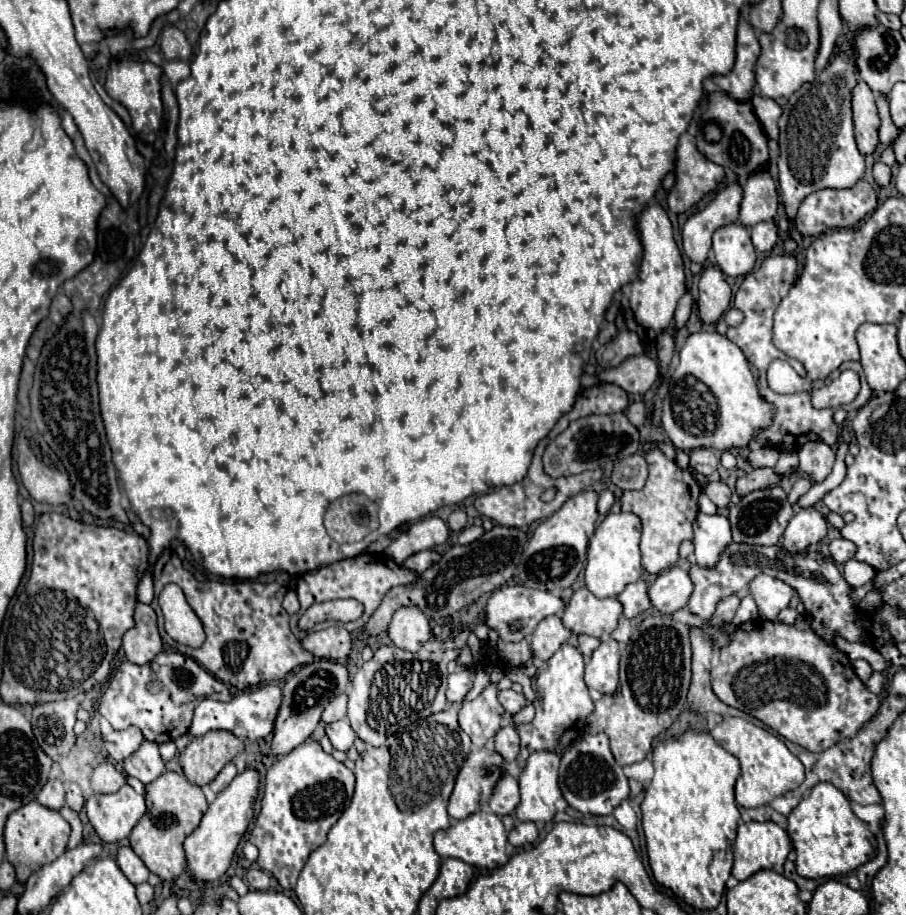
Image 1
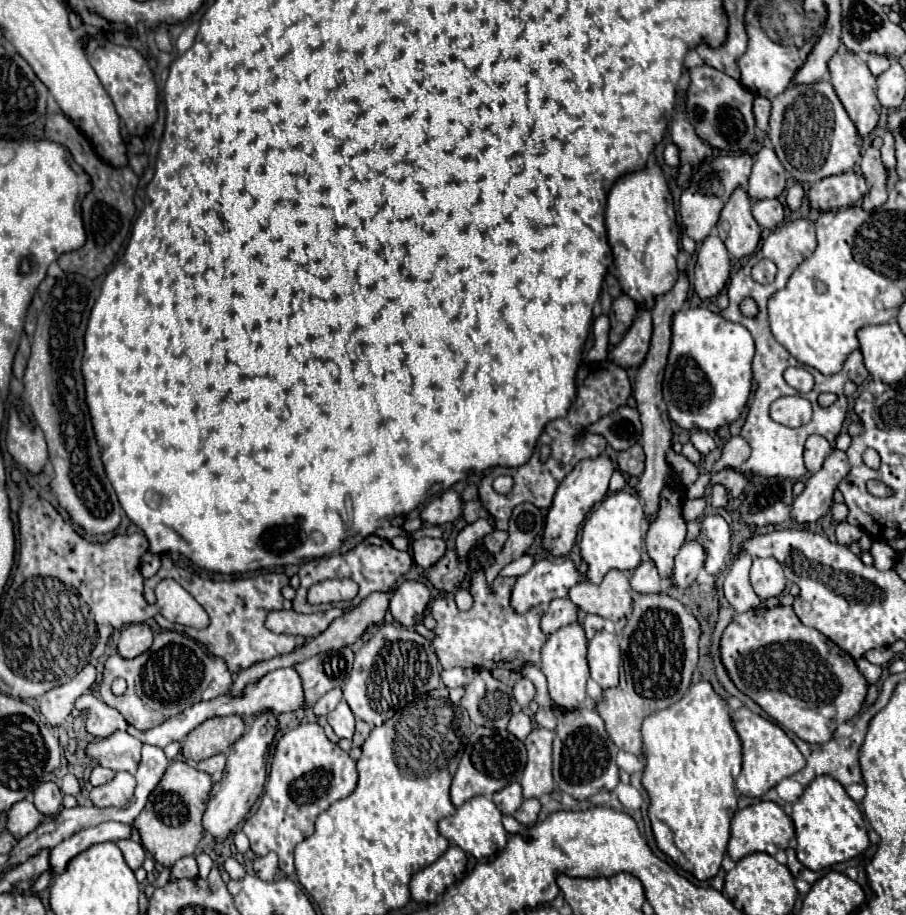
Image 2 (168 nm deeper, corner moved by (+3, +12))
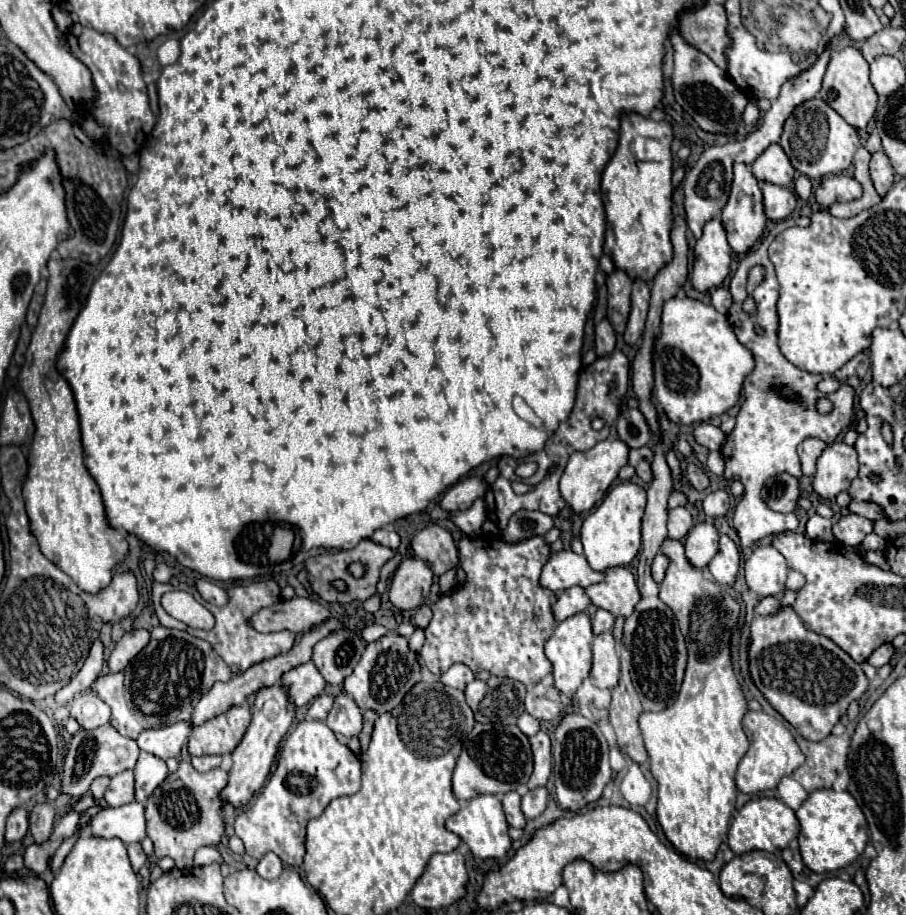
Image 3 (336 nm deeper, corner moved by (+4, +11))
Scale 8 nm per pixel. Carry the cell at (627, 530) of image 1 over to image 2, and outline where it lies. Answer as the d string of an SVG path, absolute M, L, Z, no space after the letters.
M620 490L614 494L608 494L600 506L586 518L580 538L580 554L582 560L588 562L588 580L594 584L600 584L604 574L612 568L630 572L640 564L640 552L642 552L642 520L644 510L634 492Z

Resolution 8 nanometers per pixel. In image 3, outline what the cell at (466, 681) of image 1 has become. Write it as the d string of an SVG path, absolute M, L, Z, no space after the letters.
M461 663L449 667L449 669L441 675L441 683L449 685L449 687L455 687L455 689L461 689L461 691L463 691L465 685L467 685L469 681L473 681L473 679L475 679L473 671L471 671L467 665L461 665Z

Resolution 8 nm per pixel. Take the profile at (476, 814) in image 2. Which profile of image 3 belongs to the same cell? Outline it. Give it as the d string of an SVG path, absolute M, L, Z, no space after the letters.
M477 795L473 797L465 807L461 807L455 815L451 815L445 823L445 827L455 833L475 857L481 859L501 859L511 849L511 837L507 833L509 825L503 815L501 801L495 795Z

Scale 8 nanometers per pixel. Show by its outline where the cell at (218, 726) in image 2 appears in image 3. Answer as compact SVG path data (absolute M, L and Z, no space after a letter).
M249 705L231 707L229 711L197 725L189 735L191 755L225 755L231 753L245 735L251 721Z

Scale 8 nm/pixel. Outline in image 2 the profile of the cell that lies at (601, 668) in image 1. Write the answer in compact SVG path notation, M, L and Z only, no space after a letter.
M598 632L588 642L588 666L590 676L602 688L618 686L618 666L620 666L620 646L614 632Z

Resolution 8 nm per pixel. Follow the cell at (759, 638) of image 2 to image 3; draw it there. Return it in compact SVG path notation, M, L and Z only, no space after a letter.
M781 607L773 615L755 615L751 621L751 645L747 649L749 675L755 687L771 703L771 707L783 715L799 735L807 741L823 741L833 725L847 713L847 707L853 699L859 699L867 691L867 677L859 663L855 663L843 649L839 649L831 639L819 635L811 629L805 629L793 607Z

